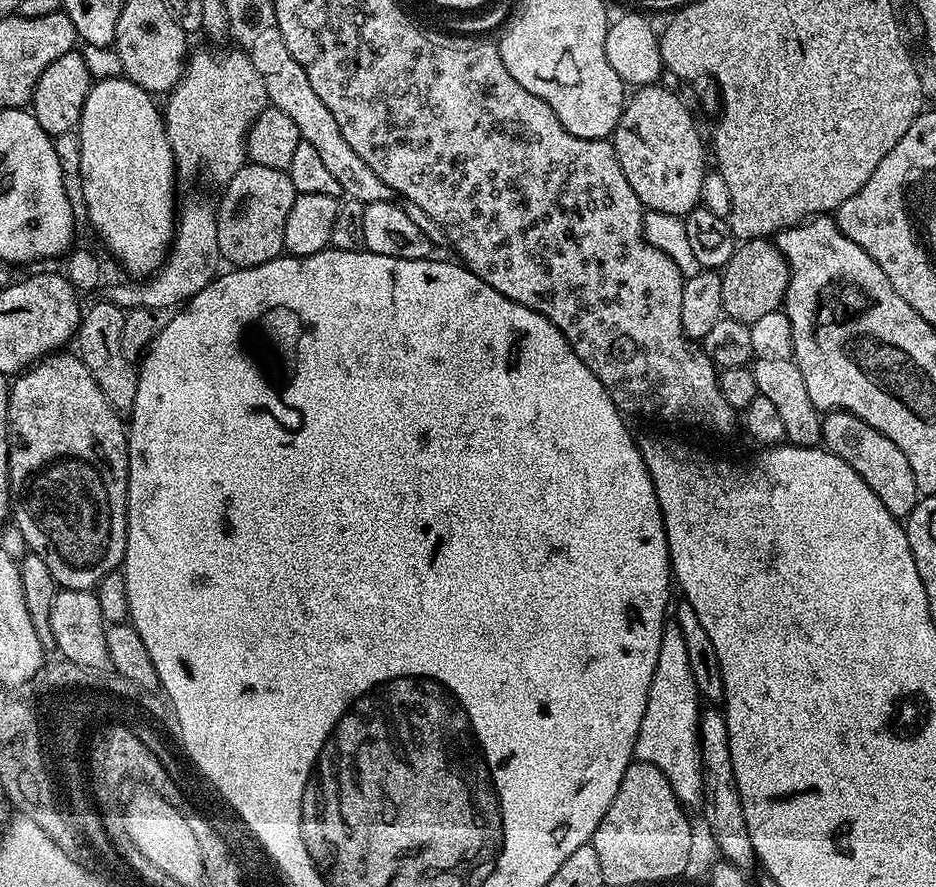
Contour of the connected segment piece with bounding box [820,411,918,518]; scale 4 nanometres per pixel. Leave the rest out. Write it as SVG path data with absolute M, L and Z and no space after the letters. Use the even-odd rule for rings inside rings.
M852 412L827 413L821 419L820 425L822 426L820 438L823 447L827 451L833 452L838 458L842 458L842 462L846 462L846 466L850 466L850 470L854 470L858 474L858 478L862 478L862 482L866 482L866 486L870 486L870 490L874 490L874 494L878 494L878 502L882 502L882 506L886 506L886 510L890 510L892 516L907 518L916 505L918 489L914 470L910 470L910 462L906 462L906 454L902 454L902 450L898 450L898 446L894 446L894 442L890 442L890 438L886 438L878 430L874 430L874 426L862 422L862 418L858 418Z

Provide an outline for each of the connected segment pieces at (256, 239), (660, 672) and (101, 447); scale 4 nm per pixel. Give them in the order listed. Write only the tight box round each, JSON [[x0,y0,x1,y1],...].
[[215,162,298,268],[634,622,704,806],[8,350,128,589]]

